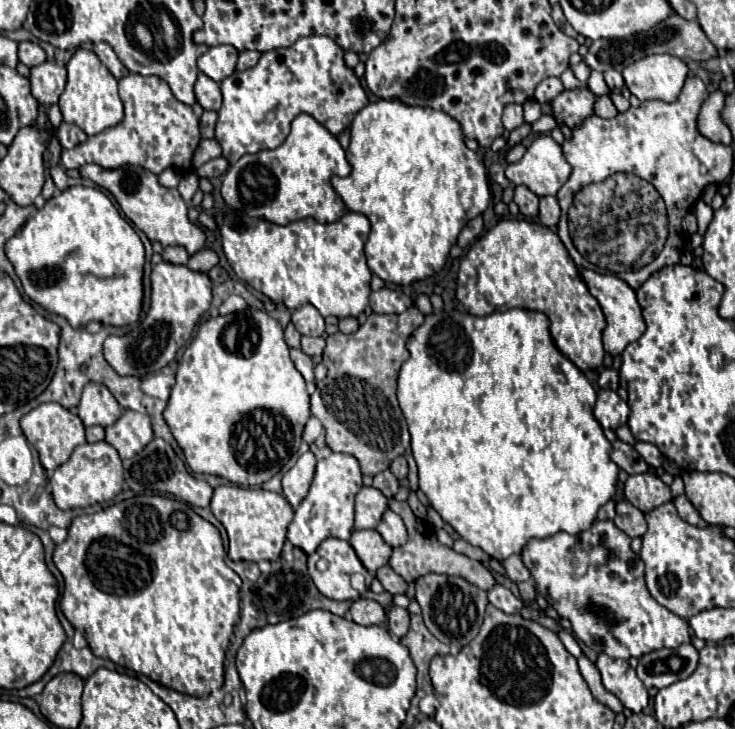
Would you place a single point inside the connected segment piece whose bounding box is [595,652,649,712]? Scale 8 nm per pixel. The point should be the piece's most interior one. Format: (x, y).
(617, 676)

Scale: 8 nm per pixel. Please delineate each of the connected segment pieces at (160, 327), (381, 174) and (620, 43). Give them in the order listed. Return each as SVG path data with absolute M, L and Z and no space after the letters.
M159 262L151 272L151 306L143 322L123 336L109 336L103 342L103 356L119 376L145 378L167 366L177 350L189 340L197 320L211 306L211 280L187 266Z
M377 100L357 112L351 124L351 144L347 160L353 172L347 178L333 176L331 184L351 212L369 218L371 232L365 242L369 270L387 284L409 286L437 274L449 256L449 248L457 242L461 228L483 214L491 194L481 156L463 144L461 126L445 112L429 108L403 106L399 100Z
M675 12L669 14L669 18L665 18L663 22L659 22L657 26L653 26L647 32L639 32L639 34L631 34L627 38L601 38L595 40L585 56L585 62L591 66L591 70L599 70L603 72L605 68L613 68L617 72L621 72L625 66L629 66L635 60L641 60L649 54L671 54L677 58L689 58L695 62L707 62L711 58L717 56L717 48L707 40L705 32L701 30L697 20L685 20L681 16L677 16Z

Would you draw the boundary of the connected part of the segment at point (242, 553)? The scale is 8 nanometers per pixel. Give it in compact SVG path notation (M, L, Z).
M217 486L211 498L211 512L225 526L229 536L229 558L233 562L247 560L277 560L285 542L287 526L293 520L293 508L283 494L269 492L263 488L241 488L241 486Z

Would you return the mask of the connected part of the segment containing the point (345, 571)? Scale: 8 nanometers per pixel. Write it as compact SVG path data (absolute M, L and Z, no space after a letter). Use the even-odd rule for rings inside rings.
M327 538L325 542L319 544L313 556L309 556L309 576L317 590L331 598L331 600L357 600L359 592L353 590L349 578L355 572L361 572L367 578L367 586L371 586L373 576L365 570L361 560L357 558L355 550L351 548L349 542L337 540L337 538ZM319 558L325 558L329 562L329 568L325 572L319 572L315 568L315 562Z

